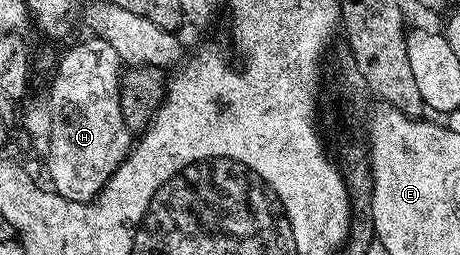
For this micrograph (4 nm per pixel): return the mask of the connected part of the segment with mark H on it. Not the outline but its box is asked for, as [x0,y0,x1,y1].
[45,35,133,201]

